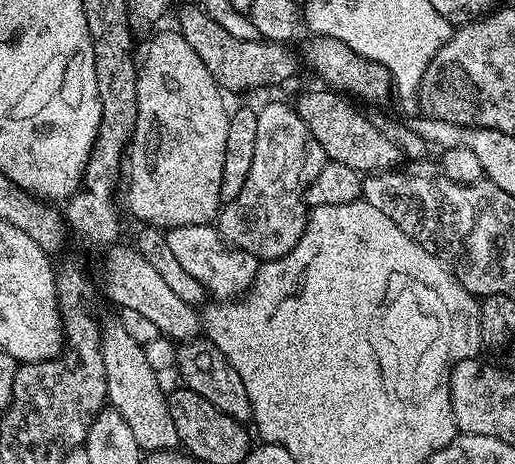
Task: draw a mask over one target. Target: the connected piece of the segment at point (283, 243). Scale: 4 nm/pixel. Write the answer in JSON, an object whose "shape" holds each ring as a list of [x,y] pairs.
{"shape":[[[270,102],[258,110],[256,120],[256,156],[252,156],[252,169],[248,172],[248,180],[244,182],[244,192],[236,196],[236,200],[225,203],[216,219],[216,229],[223,239],[236,250],[243,250],[260,260],[282,258],[306,231],[308,207],[306,190],[316,176],[320,176],[320,168],[327,162],[324,148],[312,134],[308,124],[293,105],[286,102]]]}

